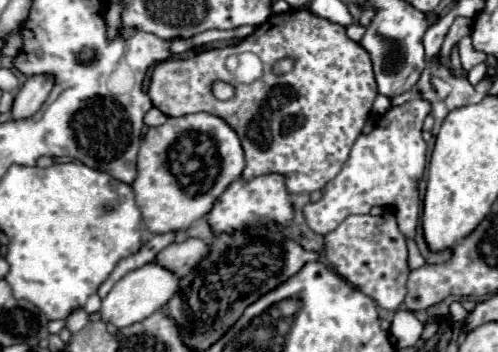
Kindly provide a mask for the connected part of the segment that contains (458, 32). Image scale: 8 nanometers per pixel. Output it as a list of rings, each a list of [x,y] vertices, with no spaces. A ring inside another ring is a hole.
[[[456,18],[456,20],[454,20],[454,24],[450,26],[450,30],[448,30],[448,34],[446,34],[446,40],[444,40],[444,44],[442,44],[440,56],[442,56],[444,60],[450,58],[452,46],[454,46],[458,40],[462,40],[464,36],[468,36],[468,34],[472,32],[472,26],[474,26],[474,20],[472,20],[472,18]]]

